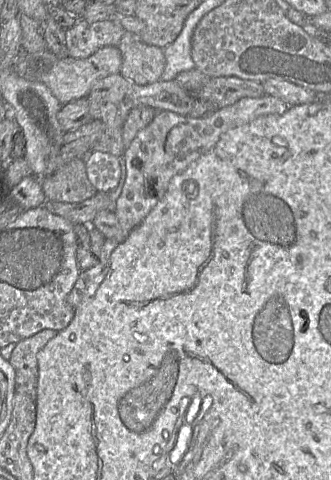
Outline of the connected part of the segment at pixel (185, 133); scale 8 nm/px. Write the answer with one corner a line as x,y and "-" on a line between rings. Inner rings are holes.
265,94
259,98
243,98
236,104
218,109
205,117
184,117
168,110
156,112
153,120
138,131
129,146
124,150
125,180
114,210
122,230
131,232
138,226
164,196
171,179
210,151
225,132
250,123
260,116
284,114
288,108
288,105
282,100

